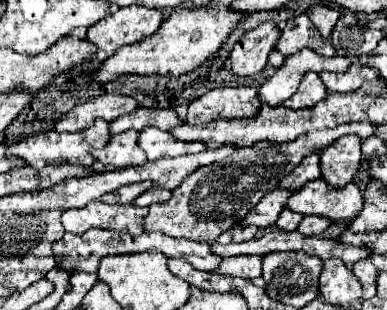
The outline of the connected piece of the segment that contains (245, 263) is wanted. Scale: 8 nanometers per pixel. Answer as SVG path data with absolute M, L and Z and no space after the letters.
M230 256L220 262L220 272L240 278L258 278L262 274L262 256Z

